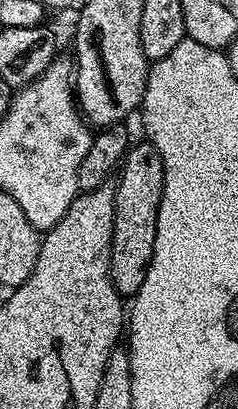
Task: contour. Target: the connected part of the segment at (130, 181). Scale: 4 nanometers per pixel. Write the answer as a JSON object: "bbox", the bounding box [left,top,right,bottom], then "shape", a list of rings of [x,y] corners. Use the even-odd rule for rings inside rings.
{"bbox":[111,139,163,298],"shape":[[[146,139],[132,144],[123,156],[115,181],[115,218],[111,240],[111,278],[119,296],[134,298],[145,283],[149,263],[153,259],[153,243],[157,239],[157,215],[163,194],[163,160],[157,147]]]}

